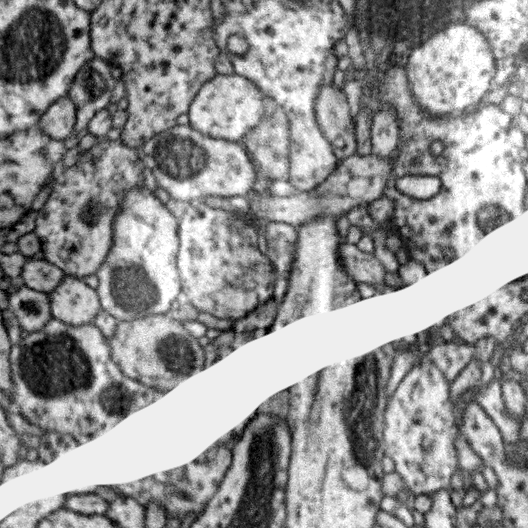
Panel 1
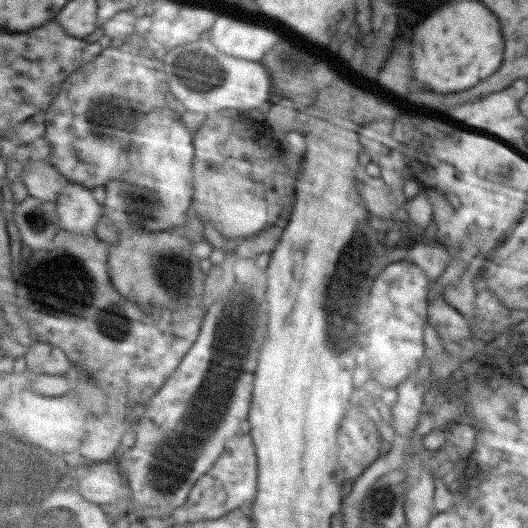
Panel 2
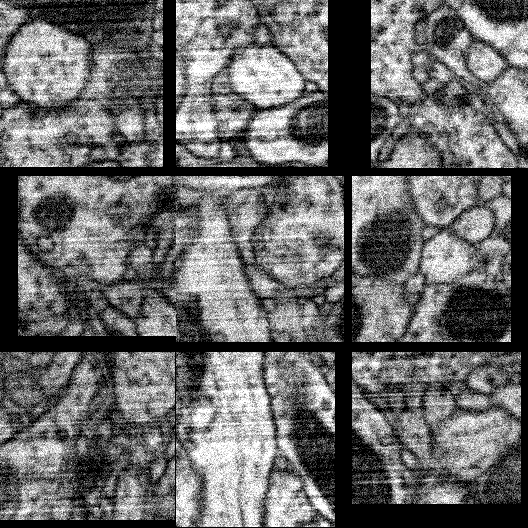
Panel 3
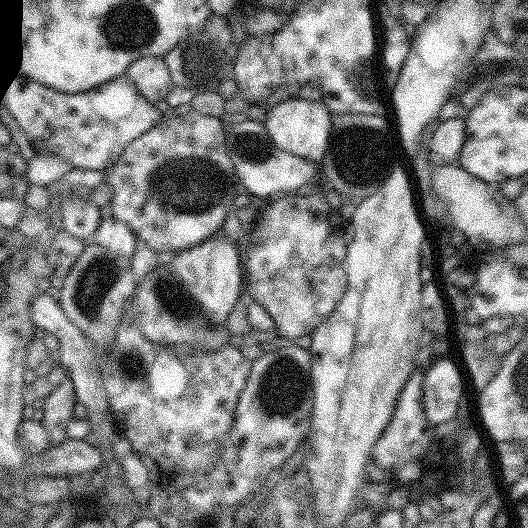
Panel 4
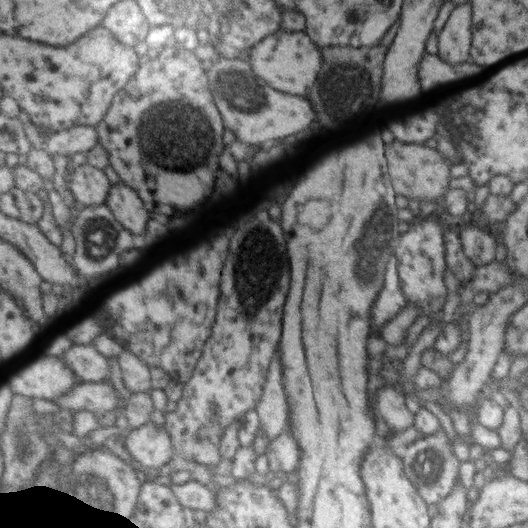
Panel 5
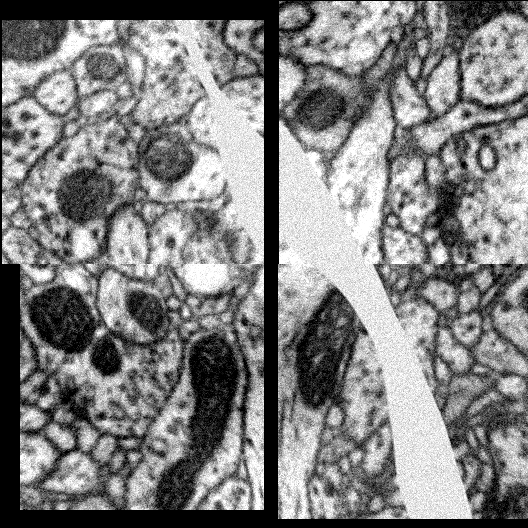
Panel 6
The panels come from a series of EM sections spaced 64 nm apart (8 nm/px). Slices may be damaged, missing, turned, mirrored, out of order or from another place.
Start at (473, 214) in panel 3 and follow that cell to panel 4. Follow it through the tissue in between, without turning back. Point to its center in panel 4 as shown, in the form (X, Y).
(80, 217)

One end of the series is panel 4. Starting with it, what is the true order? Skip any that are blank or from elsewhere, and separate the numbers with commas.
4, 5, 6, 2, 1, 3

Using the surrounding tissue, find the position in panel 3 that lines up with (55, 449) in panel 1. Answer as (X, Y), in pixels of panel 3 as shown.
(491, 378)

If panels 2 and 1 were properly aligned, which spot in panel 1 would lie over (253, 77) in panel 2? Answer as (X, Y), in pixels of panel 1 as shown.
(234, 161)

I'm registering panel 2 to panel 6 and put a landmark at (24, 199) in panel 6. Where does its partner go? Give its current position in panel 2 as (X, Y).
(49, 125)

